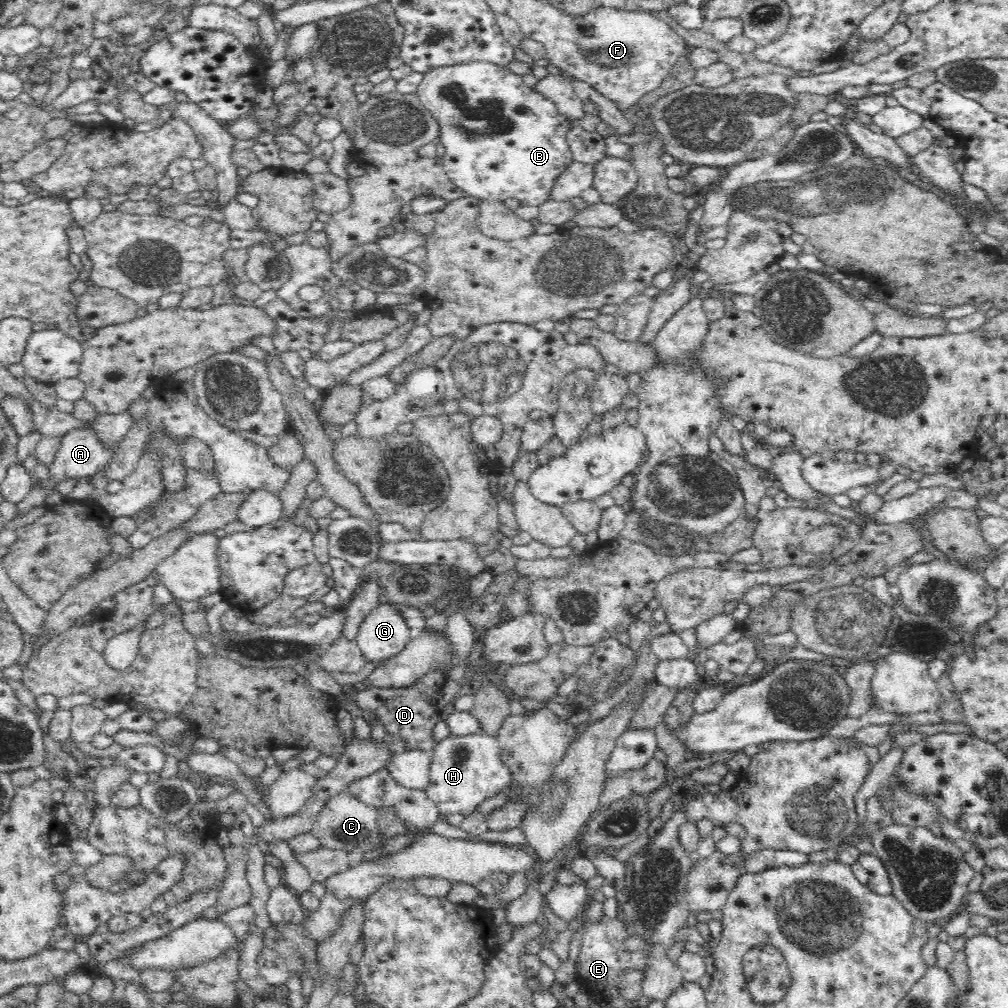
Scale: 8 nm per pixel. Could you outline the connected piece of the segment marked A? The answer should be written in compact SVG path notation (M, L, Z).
M78 427L76 429L69 430L62 438L59 449L57 450L56 456L54 456L52 464L47 466L48 478L44 482L36 482L34 486L28 491L28 494L20 501L15 504L15 514L26 514L30 512L32 508L36 506L45 505L48 494L56 493L56 486L64 480L70 480L70 478L77 479L84 476L92 476L98 472L103 472L104 468L108 465L111 458L116 452L108 450L101 446L96 440L93 430L88 428Z

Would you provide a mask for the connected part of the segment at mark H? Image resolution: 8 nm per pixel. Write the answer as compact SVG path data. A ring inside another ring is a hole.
M480 731L476 734L456 735L450 734L440 740L433 749L433 757L429 766L429 783L425 790L430 801L434 802L441 815L463 814L468 816L478 810L485 800L496 797L509 790L514 779L510 767L500 757L500 745L495 736Z

